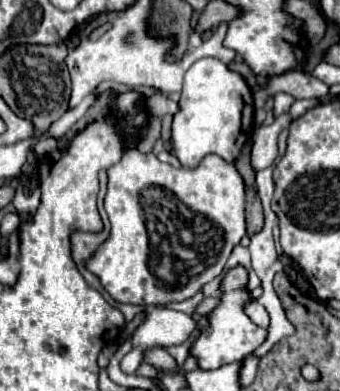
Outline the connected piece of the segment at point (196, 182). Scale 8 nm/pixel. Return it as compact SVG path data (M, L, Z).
M128 148L122 160L108 168L108 194L104 206L112 232L86 266L100 278L110 296L124 304L166 306L170 302L192 298L206 282L222 274L234 246L246 236L244 180L234 164L228 164L220 156L212 154L208 154L196 168L188 170L164 164L154 154L142 154L136 148Z

